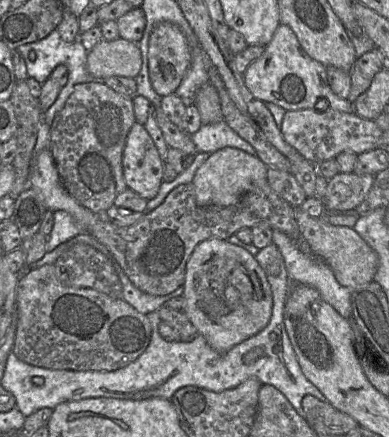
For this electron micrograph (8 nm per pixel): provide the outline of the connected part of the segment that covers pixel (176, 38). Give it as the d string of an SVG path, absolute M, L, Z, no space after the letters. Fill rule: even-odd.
M160 22L149 38L148 72L151 85L160 96L174 94L191 63L186 37L174 24Z

